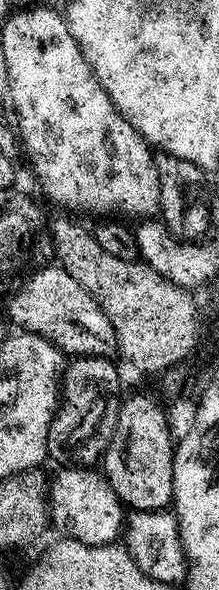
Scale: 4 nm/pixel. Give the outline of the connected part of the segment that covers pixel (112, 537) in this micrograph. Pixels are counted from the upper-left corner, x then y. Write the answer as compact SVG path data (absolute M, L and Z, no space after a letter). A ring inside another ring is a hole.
M60 468L50 482L50 522L69 538L107 546L121 537L126 510L103 473L92 468ZM96 473L96 474L95 474Z

